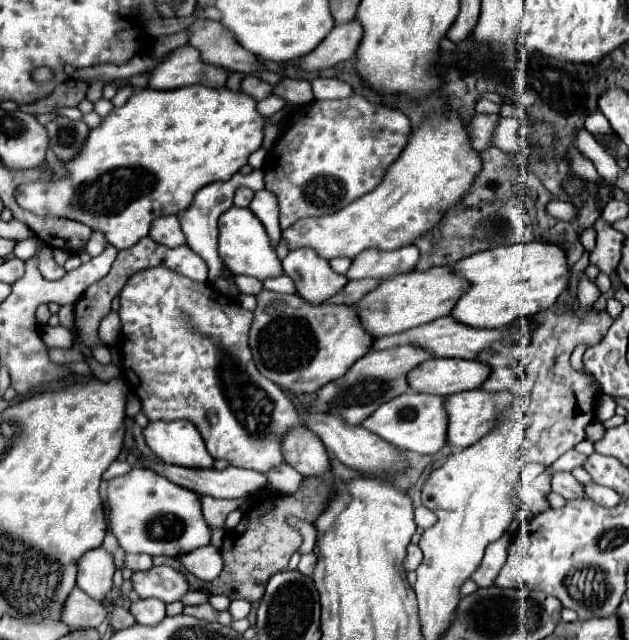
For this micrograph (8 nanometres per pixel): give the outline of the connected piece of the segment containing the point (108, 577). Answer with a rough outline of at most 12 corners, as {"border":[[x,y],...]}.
{"border":[[102,546],[77,562],[76,586],[104,600],[116,572]]}

